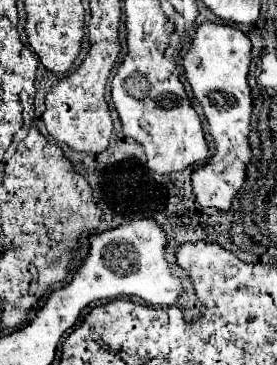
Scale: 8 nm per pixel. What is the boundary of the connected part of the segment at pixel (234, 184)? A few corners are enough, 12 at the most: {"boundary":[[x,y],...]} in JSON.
{"boundary":[[203,22],[183,72],[215,154],[191,176],[229,210],[251,160],[251,40]]}

